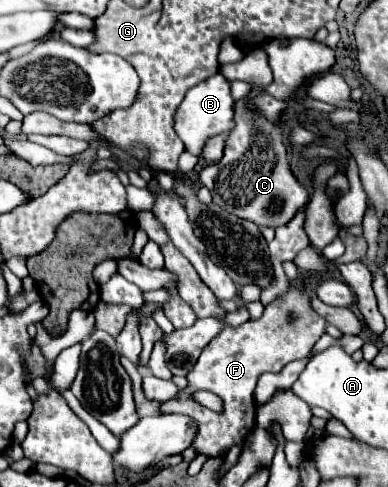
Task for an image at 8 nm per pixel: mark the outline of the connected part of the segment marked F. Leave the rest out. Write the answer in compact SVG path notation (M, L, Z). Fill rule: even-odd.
M308 275L302 283L290 283L286 295L276 299L264 309L264 315L258 321L246 321L240 327L224 325L224 329L202 349L202 355L194 369L188 373L188 389L180 391L174 399L162 405L164 413L182 413L192 417L198 423L198 435L194 445L198 453L208 457L224 455L224 449L230 445L242 443L244 435L254 427L254 387L262 373L278 373L290 361L308 357L314 343L322 337L326 321L310 307L308 289L316 289L322 277ZM290 311L298 315L298 319L290 319ZM198 389L206 389L222 397L224 413L214 413L196 401L192 401L192 393Z

